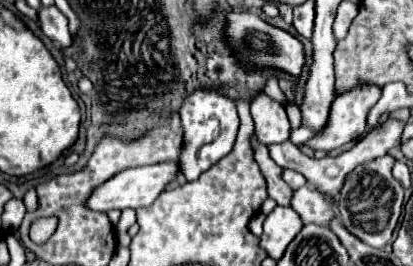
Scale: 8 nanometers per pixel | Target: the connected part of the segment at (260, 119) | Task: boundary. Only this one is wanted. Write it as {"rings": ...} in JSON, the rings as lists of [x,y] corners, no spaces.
{"rings":[[[259,94],[251,102],[251,116],[255,120],[255,134],[261,144],[271,146],[289,140],[291,126],[285,108],[267,94]]]}

